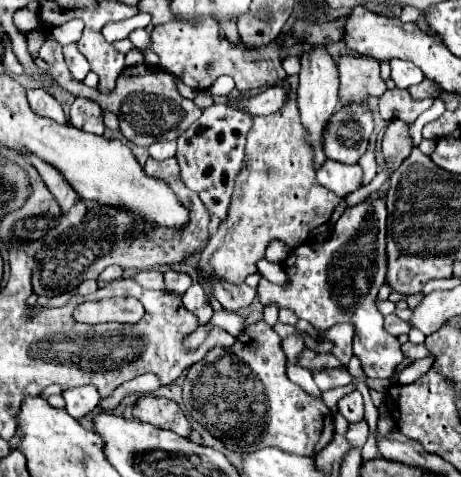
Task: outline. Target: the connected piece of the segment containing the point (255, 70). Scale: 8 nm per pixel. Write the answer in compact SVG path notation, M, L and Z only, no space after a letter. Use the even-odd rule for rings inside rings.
M212 17L201 18L197 23L174 20L157 25L152 30L152 48L160 56L160 68L164 72L180 76L184 84L197 91L210 88L218 76L228 74L234 78L236 90L240 94L262 86L276 86L286 78L286 72L282 68L284 38L274 40L264 48L248 48L248 44L244 44L242 40L234 44L226 36L220 36L218 22Z

